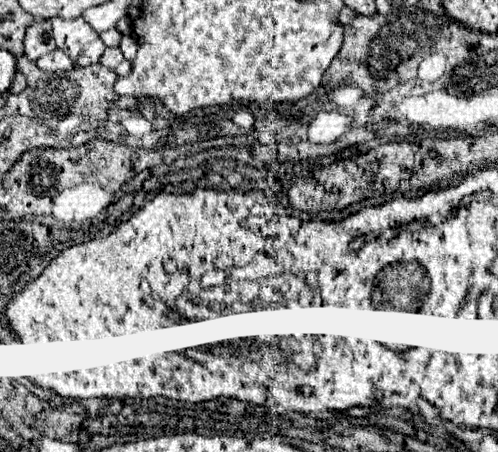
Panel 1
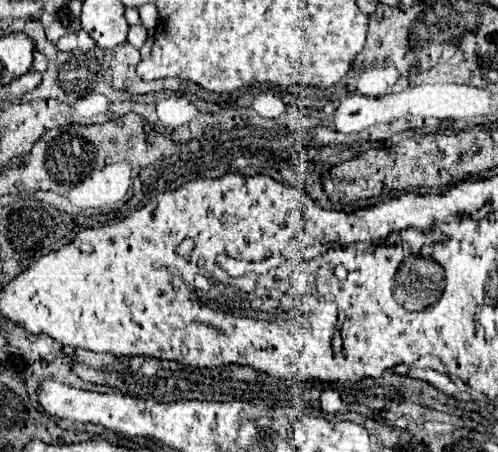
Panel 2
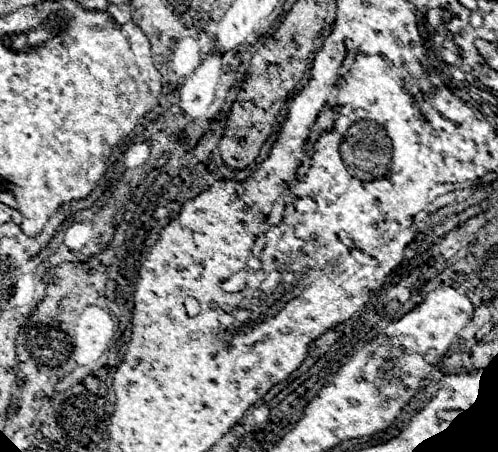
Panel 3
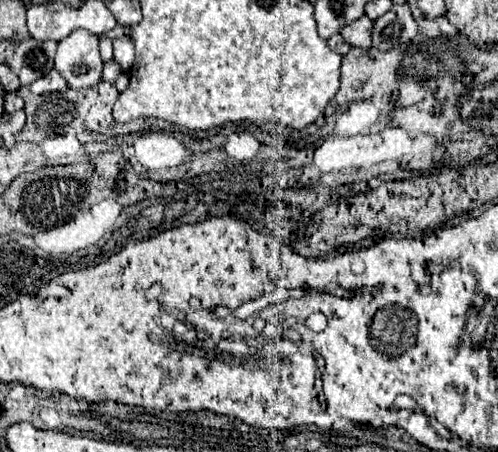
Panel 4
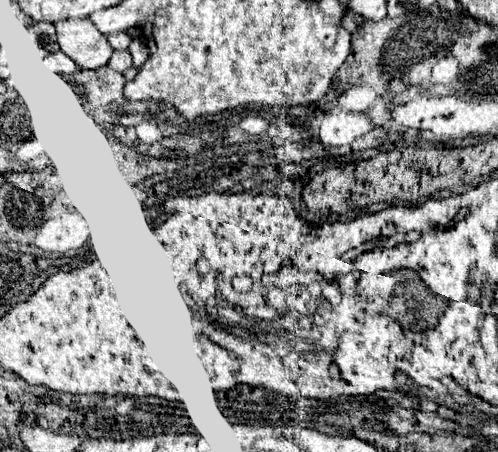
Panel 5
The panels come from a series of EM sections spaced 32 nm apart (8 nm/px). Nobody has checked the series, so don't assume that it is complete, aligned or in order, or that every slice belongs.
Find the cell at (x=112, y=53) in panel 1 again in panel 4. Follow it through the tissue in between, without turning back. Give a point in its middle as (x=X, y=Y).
(x=111, y=71)

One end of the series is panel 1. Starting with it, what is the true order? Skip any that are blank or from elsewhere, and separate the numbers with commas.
1, 5, 3, 2, 4

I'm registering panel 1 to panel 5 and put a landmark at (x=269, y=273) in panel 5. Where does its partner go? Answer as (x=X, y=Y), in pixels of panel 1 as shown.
(x=241, y=265)

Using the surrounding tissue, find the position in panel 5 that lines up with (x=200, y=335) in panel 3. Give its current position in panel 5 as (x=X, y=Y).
(x=184, y=288)

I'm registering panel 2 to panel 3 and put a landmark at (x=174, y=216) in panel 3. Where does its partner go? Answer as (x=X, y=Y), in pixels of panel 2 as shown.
(x=247, y=177)

